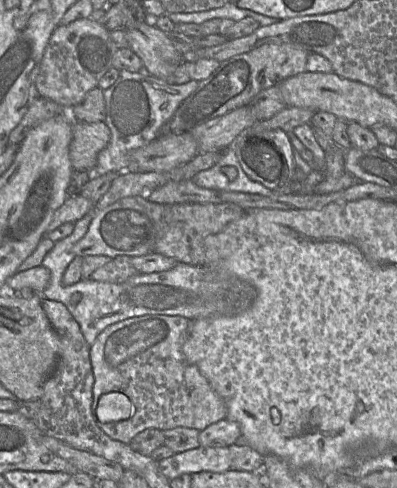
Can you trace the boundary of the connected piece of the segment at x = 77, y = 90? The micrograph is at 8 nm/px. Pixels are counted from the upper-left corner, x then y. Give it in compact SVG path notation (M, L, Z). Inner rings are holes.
M91 18L57 26L45 48L35 79L37 95L54 101L67 110L80 103L90 90L98 87L101 77L112 67L117 47L109 32L101 23Z

